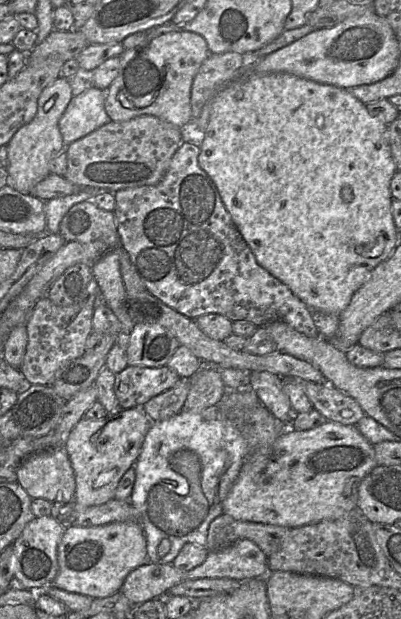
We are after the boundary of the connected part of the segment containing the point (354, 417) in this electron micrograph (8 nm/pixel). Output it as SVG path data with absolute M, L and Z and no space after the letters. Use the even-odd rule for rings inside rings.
M300 381L300 384L313 408L328 421L343 425L356 425L365 416L362 407L353 397L329 383Z

